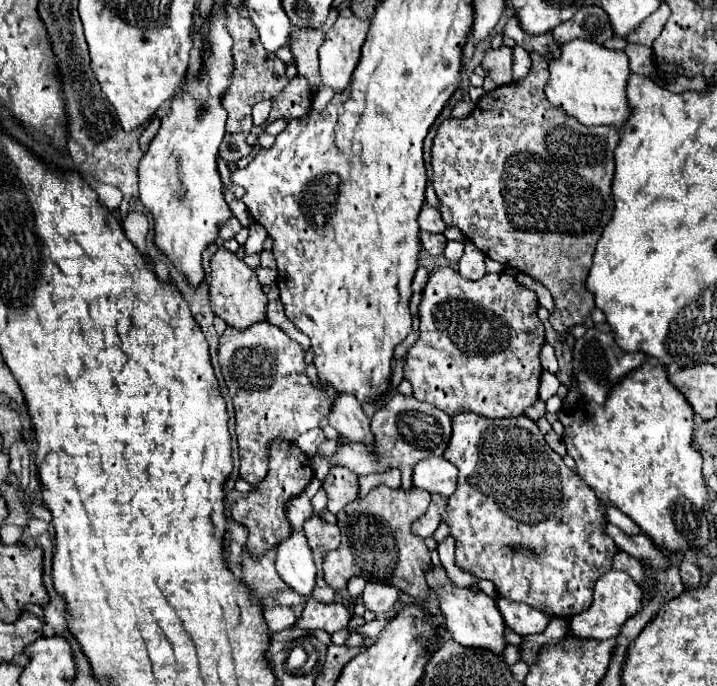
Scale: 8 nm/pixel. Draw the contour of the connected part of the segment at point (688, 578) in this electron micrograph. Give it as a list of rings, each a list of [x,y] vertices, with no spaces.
[[[683,560],[683,562],[679,564],[679,572],[685,589],[697,588],[700,586],[701,574],[699,574],[697,565],[691,564],[691,562],[687,562],[687,560]]]

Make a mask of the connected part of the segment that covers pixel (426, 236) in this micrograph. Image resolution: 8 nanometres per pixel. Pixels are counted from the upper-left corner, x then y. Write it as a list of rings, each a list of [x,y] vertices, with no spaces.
[[[423,230],[419,232],[419,240],[427,254],[443,254],[445,244],[447,244],[447,238],[443,234],[431,234],[431,232],[423,232]]]

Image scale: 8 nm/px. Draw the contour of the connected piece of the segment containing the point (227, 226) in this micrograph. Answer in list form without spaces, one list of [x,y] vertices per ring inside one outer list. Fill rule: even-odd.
[[[231,216],[227,222],[223,222],[223,224],[219,226],[219,236],[221,236],[223,240],[227,240],[227,238],[233,238],[239,230],[241,230],[239,220],[237,220],[235,216]]]

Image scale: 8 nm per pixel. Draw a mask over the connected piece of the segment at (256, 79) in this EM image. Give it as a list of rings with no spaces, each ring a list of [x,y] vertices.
[[[227,4],[227,28],[229,34],[233,38],[233,54],[235,54],[235,72],[233,72],[233,82],[229,86],[229,92],[225,94],[225,110],[229,112],[227,118],[227,128],[225,128],[225,138],[223,144],[219,148],[219,154],[227,160],[227,162],[237,162],[239,158],[251,154],[251,146],[245,142],[247,134],[253,128],[251,122],[251,108],[253,104],[261,102],[261,100],[273,100],[287,84],[289,78],[285,74],[285,64],[281,60],[275,58],[275,54],[265,52],[263,44],[257,40],[257,32],[253,32],[253,24],[249,24],[249,20],[245,20],[235,8],[231,8]]]

